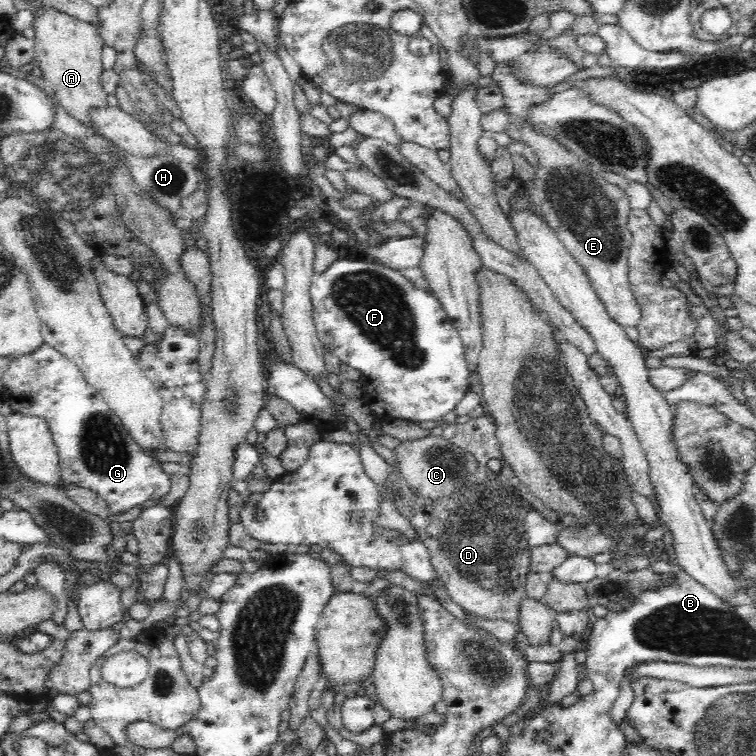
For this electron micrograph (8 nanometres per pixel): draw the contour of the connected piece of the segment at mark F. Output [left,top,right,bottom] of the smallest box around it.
[309,256,472,423]

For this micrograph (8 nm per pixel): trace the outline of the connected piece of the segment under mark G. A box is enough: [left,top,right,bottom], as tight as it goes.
[1,344,171,516]

